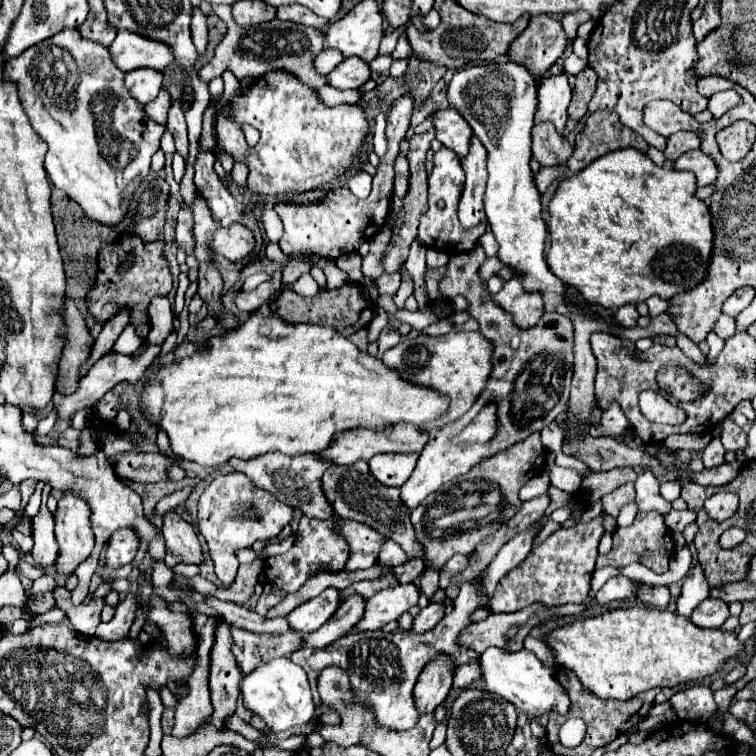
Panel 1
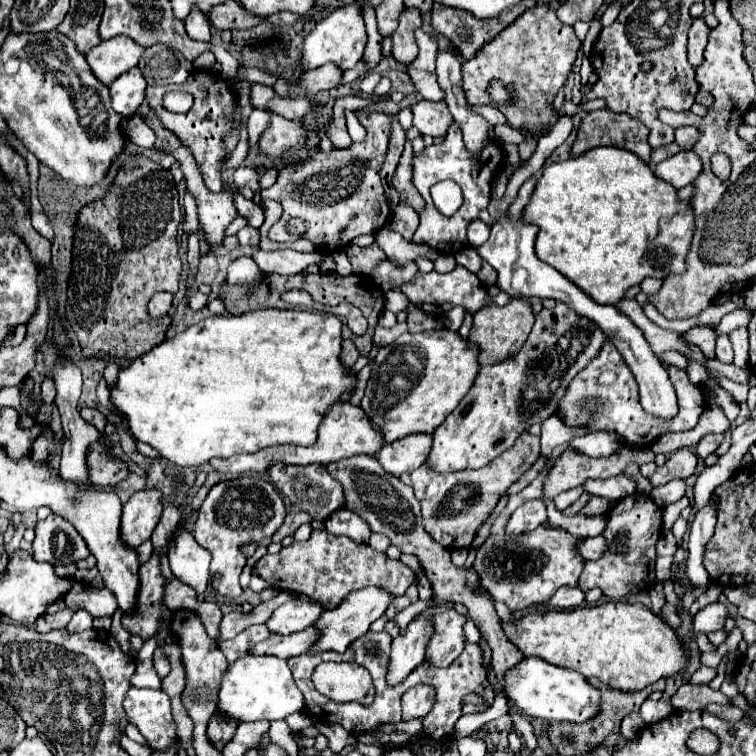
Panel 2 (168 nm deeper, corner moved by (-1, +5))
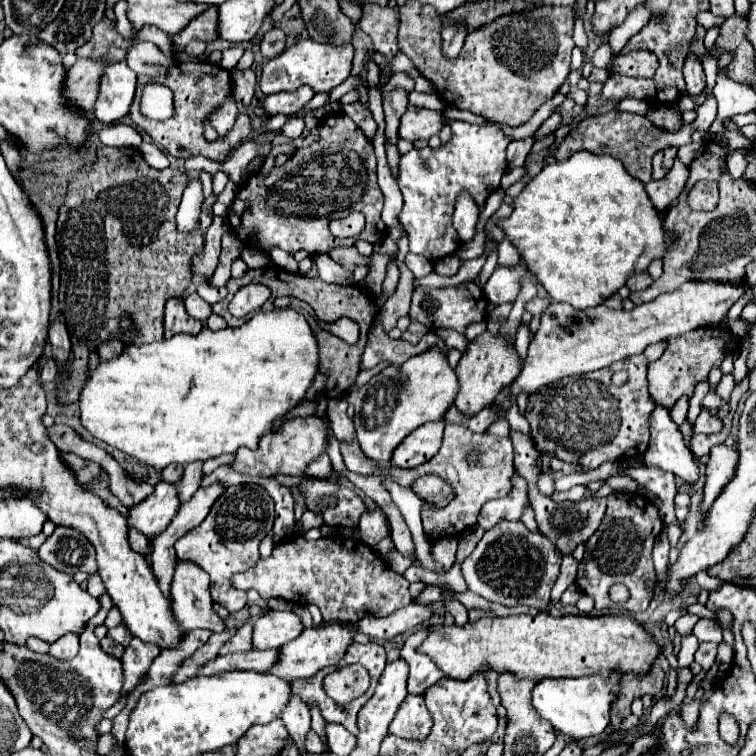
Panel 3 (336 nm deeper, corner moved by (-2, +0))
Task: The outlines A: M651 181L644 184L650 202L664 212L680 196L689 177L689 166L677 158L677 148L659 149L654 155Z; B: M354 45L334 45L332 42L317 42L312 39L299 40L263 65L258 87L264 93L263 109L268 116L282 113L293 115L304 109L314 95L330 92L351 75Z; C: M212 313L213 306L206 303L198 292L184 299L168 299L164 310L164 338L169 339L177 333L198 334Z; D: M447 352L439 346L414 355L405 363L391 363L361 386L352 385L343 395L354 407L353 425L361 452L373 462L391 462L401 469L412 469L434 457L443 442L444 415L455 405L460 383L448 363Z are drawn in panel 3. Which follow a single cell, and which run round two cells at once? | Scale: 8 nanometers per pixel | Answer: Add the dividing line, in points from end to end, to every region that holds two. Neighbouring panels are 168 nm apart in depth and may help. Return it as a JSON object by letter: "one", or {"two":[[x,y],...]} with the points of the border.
{"A":{"two":[[677,158],[661,177],[651,178]]},"B":{"two":[[317,93],[307,84],[302,84],[294,91],[275,92],[265,96]]},"C":{"two":[[183,299],[185,310],[202,324]]},"D":{"two":[[443,420],[428,421],[410,432],[391,452],[391,461]]}}

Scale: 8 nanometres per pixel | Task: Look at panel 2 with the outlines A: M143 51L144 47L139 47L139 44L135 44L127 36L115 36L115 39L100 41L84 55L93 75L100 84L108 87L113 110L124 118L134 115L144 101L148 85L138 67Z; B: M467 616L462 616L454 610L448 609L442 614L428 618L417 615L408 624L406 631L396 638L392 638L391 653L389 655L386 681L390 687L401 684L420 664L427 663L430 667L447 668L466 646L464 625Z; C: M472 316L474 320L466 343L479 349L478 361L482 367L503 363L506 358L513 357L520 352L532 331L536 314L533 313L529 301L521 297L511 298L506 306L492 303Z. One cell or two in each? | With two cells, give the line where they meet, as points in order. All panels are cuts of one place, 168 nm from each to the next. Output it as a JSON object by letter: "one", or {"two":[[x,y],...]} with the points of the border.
{"A":{"two":[[137,67],[127,69],[107,86]]},"B":{"two":[[430,618],[431,633],[423,649],[424,662]]},"C":"one"}

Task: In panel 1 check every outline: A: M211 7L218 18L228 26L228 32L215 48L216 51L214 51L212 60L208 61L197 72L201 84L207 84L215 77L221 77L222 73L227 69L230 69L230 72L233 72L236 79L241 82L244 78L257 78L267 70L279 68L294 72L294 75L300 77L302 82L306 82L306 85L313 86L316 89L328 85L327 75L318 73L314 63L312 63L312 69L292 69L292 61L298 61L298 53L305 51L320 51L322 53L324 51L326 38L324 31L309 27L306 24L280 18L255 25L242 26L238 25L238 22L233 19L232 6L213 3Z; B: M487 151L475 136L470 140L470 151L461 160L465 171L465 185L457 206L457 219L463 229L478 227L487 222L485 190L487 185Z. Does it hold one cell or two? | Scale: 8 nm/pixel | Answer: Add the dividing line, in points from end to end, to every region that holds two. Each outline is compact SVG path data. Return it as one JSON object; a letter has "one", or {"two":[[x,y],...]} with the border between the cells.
{"A":"one","B":"one"}

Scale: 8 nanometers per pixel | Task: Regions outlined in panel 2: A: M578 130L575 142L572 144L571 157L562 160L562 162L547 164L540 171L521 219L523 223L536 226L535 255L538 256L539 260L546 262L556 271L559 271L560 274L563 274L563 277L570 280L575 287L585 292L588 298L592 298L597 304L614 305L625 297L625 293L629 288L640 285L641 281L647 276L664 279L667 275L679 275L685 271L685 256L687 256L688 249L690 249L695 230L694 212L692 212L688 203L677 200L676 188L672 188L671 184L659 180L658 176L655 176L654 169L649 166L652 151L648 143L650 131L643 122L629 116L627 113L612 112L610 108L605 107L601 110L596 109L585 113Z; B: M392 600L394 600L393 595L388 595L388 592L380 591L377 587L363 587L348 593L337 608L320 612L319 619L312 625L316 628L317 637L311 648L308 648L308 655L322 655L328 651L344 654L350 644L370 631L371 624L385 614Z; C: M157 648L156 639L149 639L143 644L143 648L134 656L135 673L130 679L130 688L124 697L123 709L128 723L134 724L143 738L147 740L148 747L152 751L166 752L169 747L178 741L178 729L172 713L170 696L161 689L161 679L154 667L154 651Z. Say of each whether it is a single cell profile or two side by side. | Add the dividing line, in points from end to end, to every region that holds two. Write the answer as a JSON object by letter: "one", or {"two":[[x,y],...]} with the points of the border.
{"A":{"two":[[571,155],[578,155],[590,147],[611,145],[632,151],[648,165]]},"B":"one","C":{"two":[[130,687],[145,688],[160,689]]}}

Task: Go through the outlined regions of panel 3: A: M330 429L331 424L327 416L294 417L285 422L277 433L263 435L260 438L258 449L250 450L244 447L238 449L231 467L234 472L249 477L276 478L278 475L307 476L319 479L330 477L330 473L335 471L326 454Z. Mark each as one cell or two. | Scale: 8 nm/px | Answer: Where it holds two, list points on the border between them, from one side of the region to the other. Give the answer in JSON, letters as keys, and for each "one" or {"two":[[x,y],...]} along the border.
{"A":{"two":[[325,454],[323,453],[318,456],[304,469],[305,475]]}}

